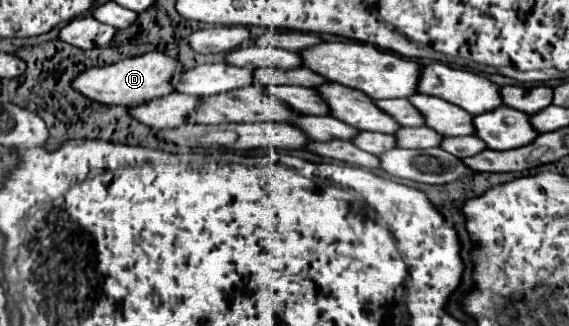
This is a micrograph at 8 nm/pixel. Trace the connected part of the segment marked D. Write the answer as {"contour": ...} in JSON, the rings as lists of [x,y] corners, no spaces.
{"contour":[[[146,53],[140,57],[132,57],[132,59],[122,59],[118,63],[112,65],[104,65],[104,67],[90,67],[86,71],[82,71],[74,81],[72,81],[72,89],[80,95],[84,95],[90,101],[96,103],[104,103],[104,105],[124,105],[124,107],[132,107],[138,103],[146,103],[148,99],[154,99],[158,95],[168,95],[174,89],[170,87],[170,79],[172,75],[180,71],[178,61],[170,59],[164,53]]]}

